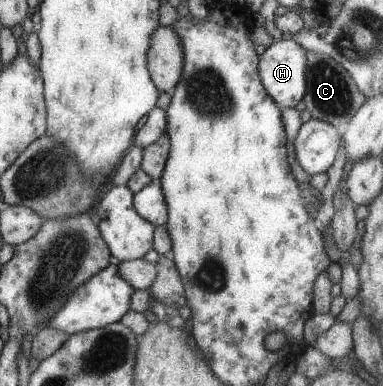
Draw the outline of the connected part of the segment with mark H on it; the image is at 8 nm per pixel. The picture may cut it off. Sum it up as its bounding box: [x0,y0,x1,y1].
[258,36,305,110]

